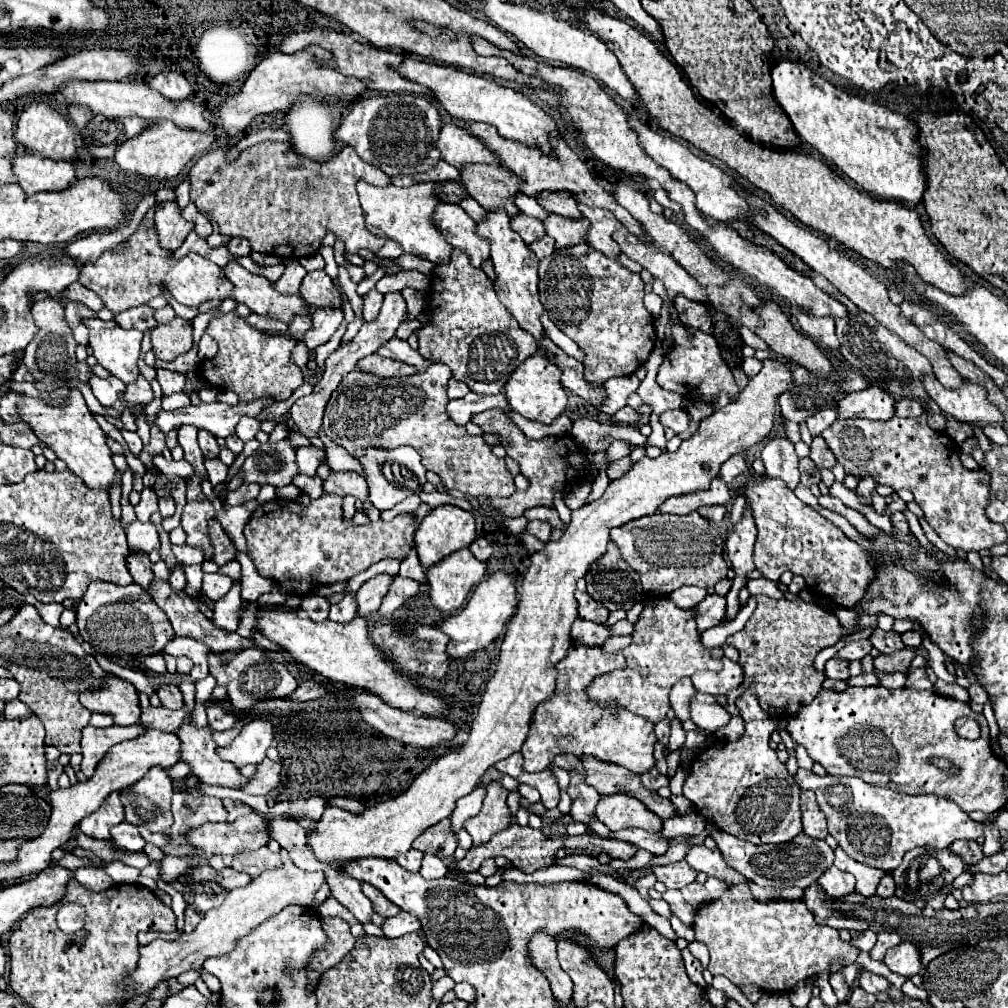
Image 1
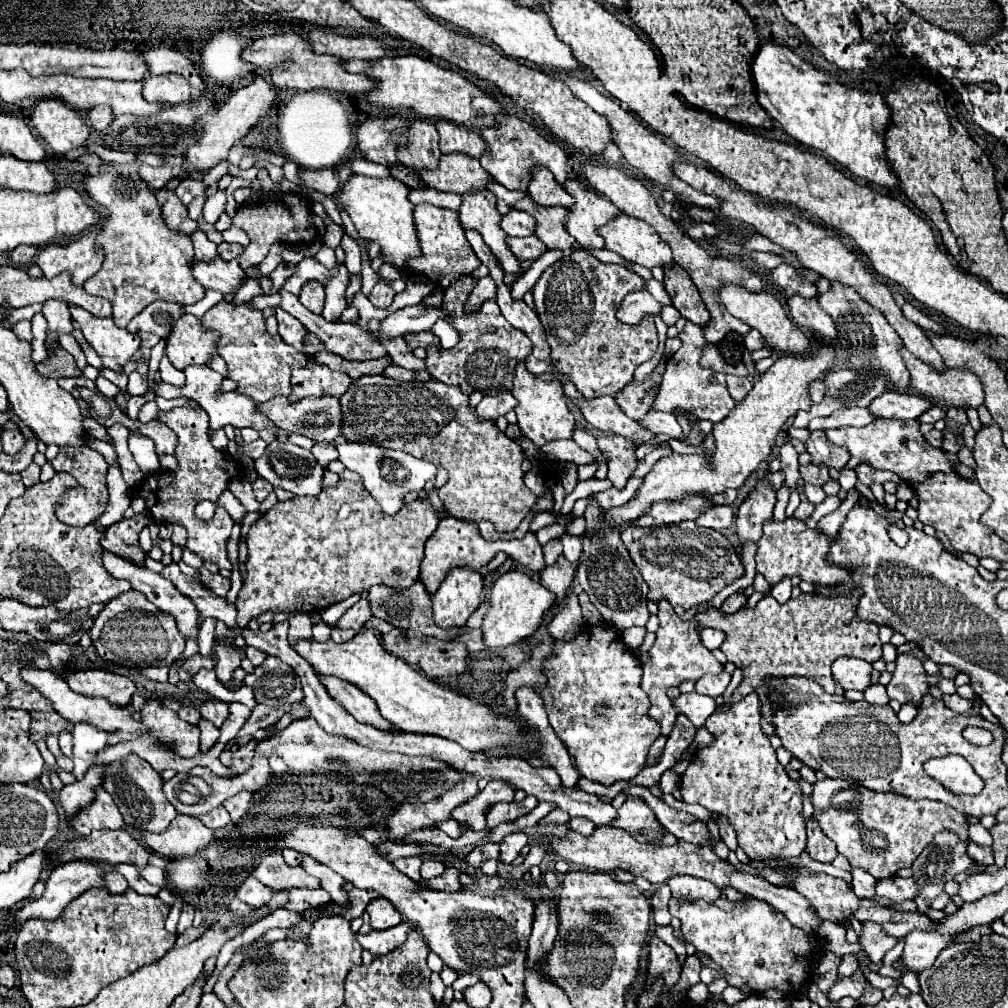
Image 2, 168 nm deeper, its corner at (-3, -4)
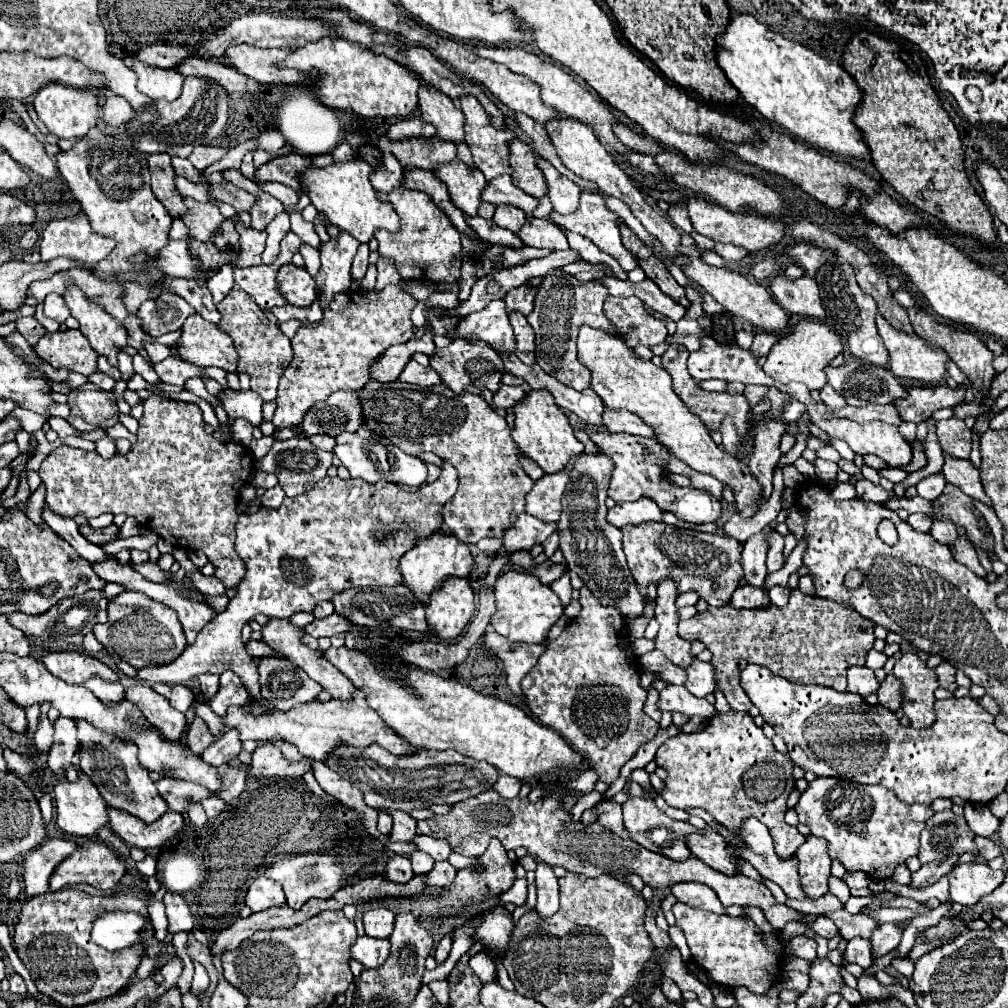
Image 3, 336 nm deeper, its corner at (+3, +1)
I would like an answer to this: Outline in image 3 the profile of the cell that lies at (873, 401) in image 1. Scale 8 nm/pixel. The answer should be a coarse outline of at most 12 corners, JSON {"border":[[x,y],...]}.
{"border":[[965,384],[911,388],[895,406],[903,420],[925,422],[965,402]]}

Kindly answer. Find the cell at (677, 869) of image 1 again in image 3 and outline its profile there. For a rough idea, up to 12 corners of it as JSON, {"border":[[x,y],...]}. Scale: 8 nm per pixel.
{"border":[[675,884],[671,892],[691,908],[725,914],[705,884]]}

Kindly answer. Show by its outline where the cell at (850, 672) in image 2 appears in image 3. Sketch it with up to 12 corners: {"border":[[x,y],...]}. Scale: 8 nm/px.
{"border":[[867,666],[847,670],[849,692],[877,694],[879,680]]}

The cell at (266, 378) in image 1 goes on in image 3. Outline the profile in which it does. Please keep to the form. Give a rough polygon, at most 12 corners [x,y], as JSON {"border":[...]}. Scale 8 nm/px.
{"border":[[231,290],[219,328],[251,390],[275,400],[293,358],[289,338],[247,292]]}

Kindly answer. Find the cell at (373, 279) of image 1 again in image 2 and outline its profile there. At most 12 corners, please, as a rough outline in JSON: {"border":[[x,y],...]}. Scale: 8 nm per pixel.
{"border":[[351,175],[339,197],[385,263],[419,257],[411,187]]}

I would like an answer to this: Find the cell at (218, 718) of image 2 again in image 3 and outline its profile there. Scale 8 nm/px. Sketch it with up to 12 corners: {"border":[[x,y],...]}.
{"border":[[201,674],[201,690],[209,698],[219,688],[219,674]]}

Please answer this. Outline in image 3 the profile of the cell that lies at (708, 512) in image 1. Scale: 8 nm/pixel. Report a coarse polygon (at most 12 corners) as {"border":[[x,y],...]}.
{"border":[[595,432],[615,462],[609,498],[651,498],[683,522],[721,516],[707,490],[667,480],[655,438]]}

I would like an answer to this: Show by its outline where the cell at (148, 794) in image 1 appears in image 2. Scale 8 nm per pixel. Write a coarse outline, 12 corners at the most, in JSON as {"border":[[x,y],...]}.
{"border":[[127,755],[105,771],[103,789],[125,825],[163,833],[177,809],[161,775]]}

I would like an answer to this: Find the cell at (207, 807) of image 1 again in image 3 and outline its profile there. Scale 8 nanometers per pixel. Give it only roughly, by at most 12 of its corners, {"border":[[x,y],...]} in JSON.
{"border":[[219,796],[201,800],[207,818],[223,810],[225,802]]}

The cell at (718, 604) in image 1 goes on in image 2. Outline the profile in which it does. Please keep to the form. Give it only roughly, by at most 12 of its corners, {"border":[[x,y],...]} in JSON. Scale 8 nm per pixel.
{"border":[[743,593],[727,597],[719,609],[737,613],[745,605]]}

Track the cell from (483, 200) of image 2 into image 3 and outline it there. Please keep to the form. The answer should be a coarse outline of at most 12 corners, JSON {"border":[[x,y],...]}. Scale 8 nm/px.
{"border":[[457,158],[433,174],[447,186],[457,208],[477,216],[481,170]]}

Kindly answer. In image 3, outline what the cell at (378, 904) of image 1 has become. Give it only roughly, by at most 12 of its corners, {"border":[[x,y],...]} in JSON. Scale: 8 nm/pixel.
{"border":[[369,908],[363,916],[365,934],[389,938],[395,914]]}

